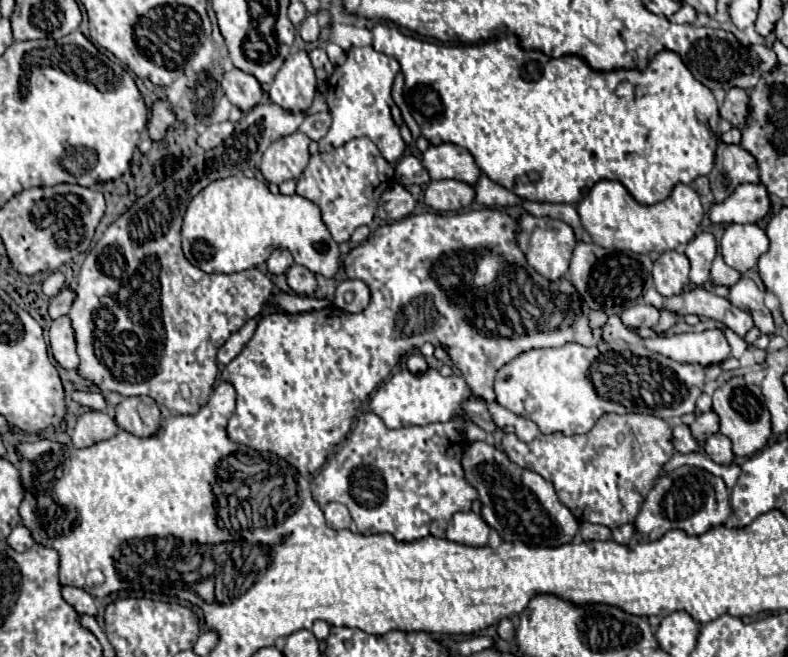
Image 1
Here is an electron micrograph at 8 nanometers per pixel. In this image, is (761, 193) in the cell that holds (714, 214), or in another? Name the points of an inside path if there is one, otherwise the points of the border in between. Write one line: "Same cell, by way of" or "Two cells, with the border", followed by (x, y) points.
Same cell, by way of (734, 202), (749, 193)

